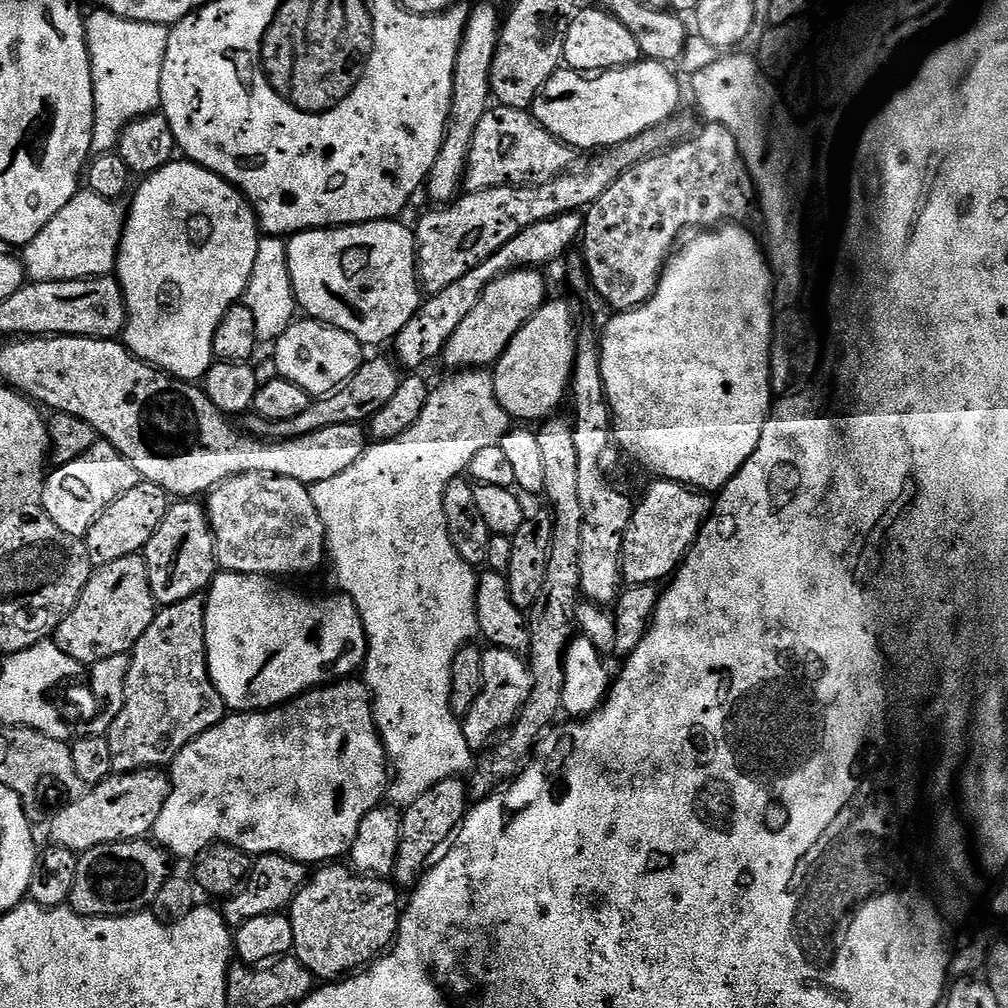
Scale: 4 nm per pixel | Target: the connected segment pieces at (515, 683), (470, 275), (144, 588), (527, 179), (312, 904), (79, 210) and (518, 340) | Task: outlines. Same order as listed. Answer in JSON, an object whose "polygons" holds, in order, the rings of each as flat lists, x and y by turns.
{"polygons":[[[489,647,482,658,482,684,478,698,474,698,474,706,470,706,467,716,462,720,468,745,473,750,487,749,493,743,491,740,500,731,503,733,520,715,520,709,524,707,531,689,532,673,528,670,525,657,501,648]],[[567,212,549,220,534,222,532,226,526,226,524,230,514,234,514,238,506,242,500,250,490,254,486,262,474,266,474,270,466,270,466,274,462,274,458,282,446,286,446,290,431,293,421,303,414,318,410,318,410,322,406,322,406,326,402,326,402,330,396,335,394,347,396,347,397,357,395,356,395,359,401,365,404,363,408,370,420,370,423,364,430,363,435,356,437,359,443,353,444,347,448,345,448,340,454,334,454,330,462,326,462,318,466,318,466,314,470,314,470,310,478,306,478,298,486,290,486,286,490,286,490,282,494,282,505,272,522,268,535,269,537,266,544,266,540,264,554,263,559,256,567,257,570,252,568,247,575,240,577,243,581,236,582,216,580,212]],[[143,555,118,558,118,562,99,565,93,571,74,610,70,610,58,626,54,643,81,666,91,666,115,656,127,656,138,638,146,634,157,611]],[[492,106,482,122,478,122,478,130,474,130,466,188,468,192,481,192,502,186,519,188,525,184,545,184,569,171,577,163,576,156,573,149,546,131,531,111]],[[328,862,323,866,317,867,315,871,309,875,308,881,302,885,300,892,292,900,290,909,290,919,292,921,292,933,294,934,294,942,292,947,294,955,300,960,302,966,306,970,312,972,313,977,320,982,335,982,341,978,347,977,349,974,355,973,357,970,363,969,365,966,371,965,374,958,379,957,381,953,392,947,392,942,396,938,396,932,400,929,400,913,402,911,402,896,398,891,397,885,391,879,382,876,366,876,351,867,345,866,340,862]],[[91,191,77,192,23,249,24,270,29,281,88,280,91,276,109,275,115,269,125,217,116,209,115,199]],[[551,300,541,304,520,327,494,365,492,386,496,391,496,401,513,421,543,422,549,419,563,400,565,403,570,388,572,367,576,361,572,312,562,301]]]}

